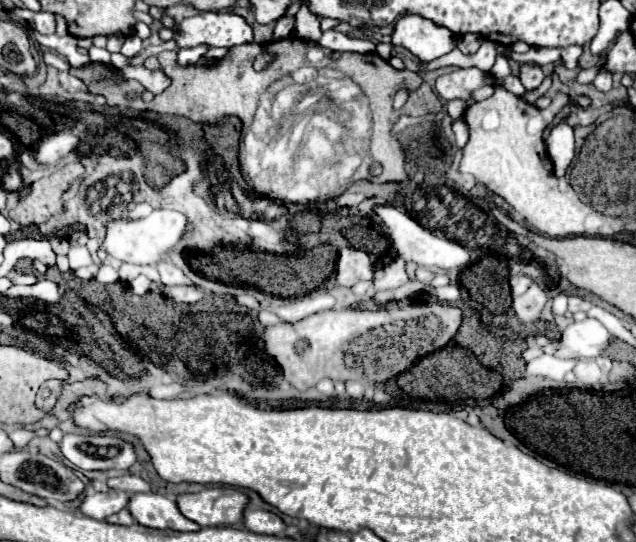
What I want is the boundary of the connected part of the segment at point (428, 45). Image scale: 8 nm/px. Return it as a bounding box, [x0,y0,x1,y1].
[392,16,456,60]

